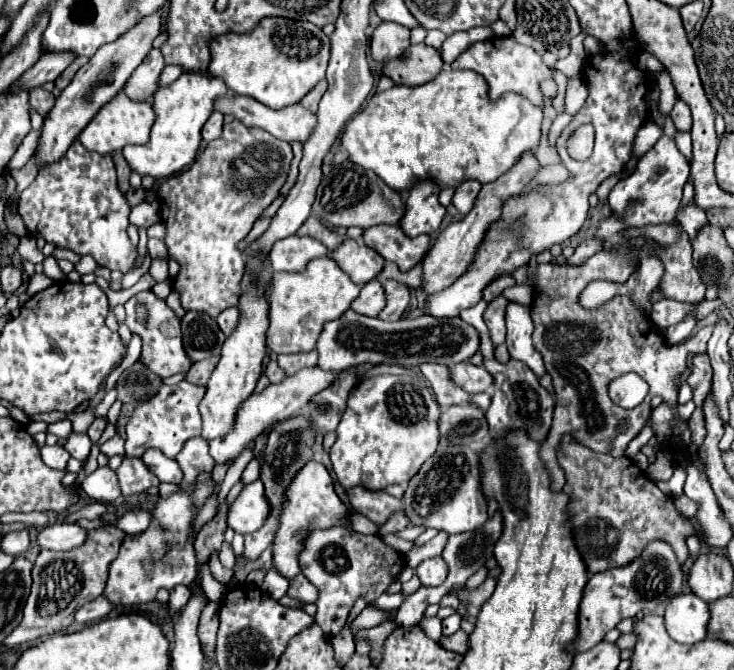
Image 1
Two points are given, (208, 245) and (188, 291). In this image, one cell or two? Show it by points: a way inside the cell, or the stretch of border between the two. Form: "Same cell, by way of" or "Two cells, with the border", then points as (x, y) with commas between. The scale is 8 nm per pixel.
Same cell, by way of (191, 283)

